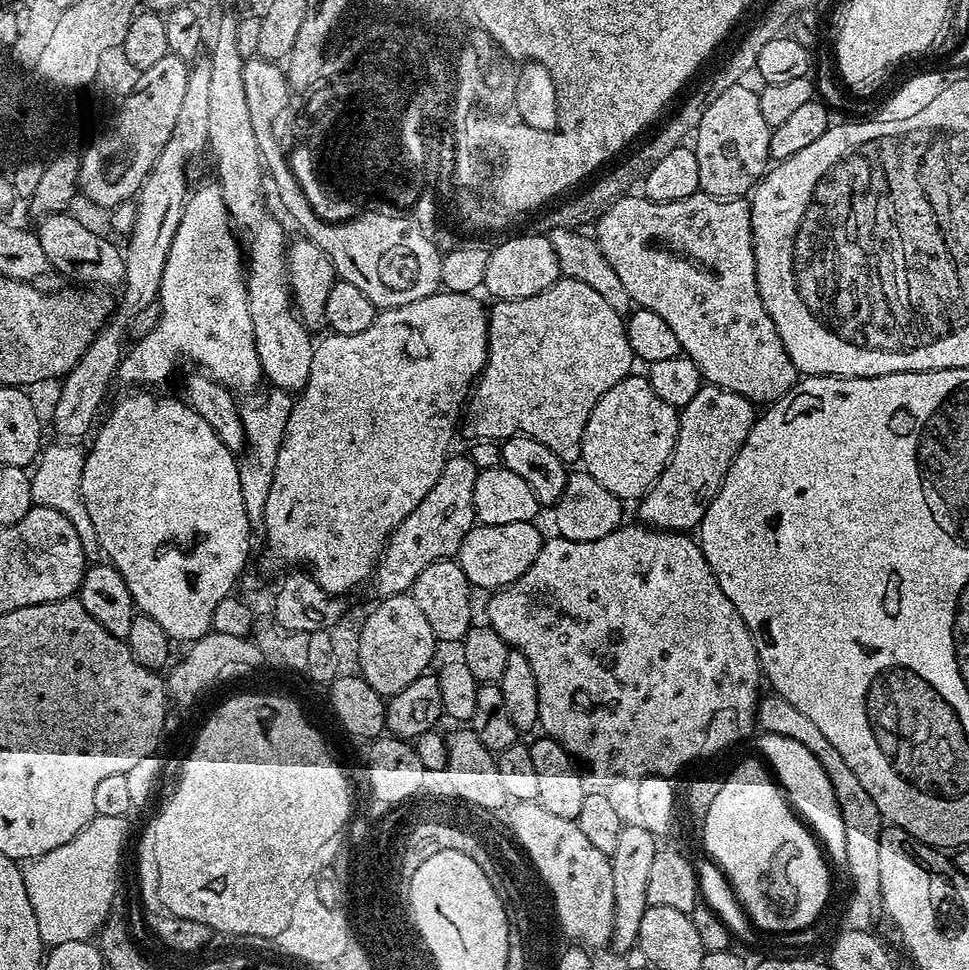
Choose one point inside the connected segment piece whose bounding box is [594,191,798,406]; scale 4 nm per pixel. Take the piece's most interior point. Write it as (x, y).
(691, 262)

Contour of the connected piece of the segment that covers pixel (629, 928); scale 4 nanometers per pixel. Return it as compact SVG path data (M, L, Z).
M639 822L625 823L618 834L618 842L610 853L610 875L614 877L614 912L612 914L611 951L628 952L637 947L638 926L642 926L642 914L650 906L646 898L646 881L650 866L658 851L658 840Z

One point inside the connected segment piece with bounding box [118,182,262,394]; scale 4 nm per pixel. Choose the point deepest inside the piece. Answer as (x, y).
(204, 310)

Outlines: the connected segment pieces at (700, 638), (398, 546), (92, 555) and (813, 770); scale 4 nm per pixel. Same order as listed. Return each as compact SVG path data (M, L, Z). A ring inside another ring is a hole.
M625 523L606 534L606 538L594 538L594 542L574 542L558 534L553 535L553 540L545 539L530 570L526 570L526 574L513 584L495 589L489 595L492 597L488 600L486 620L487 627L495 630L508 643L509 649L521 652L526 662L530 662L530 670L534 670L534 682L538 682L539 727L544 728L543 731L557 740L569 756L581 765L584 763L594 775L617 776L629 782L641 780L644 776L675 777L675 772L686 767L691 760L712 756L727 744L736 744L748 735L751 737L762 695L762 673L754 638L746 622L742 622L742 614L734 610L734 602L722 594L722 586L718 586L718 578L714 578L699 543L693 537L691 540L688 532L669 532L635 523Z
M467 454L449 455L448 461L442 466L442 474L438 474L438 482L430 489L430 494L406 514L406 518L398 527L392 531L388 537L387 544L380 554L380 559L376 561L374 575L371 577L370 585L377 592L377 597L398 596L407 593L412 587L414 578L439 560L446 560L455 557L459 553L462 542L468 537L468 531L477 523L476 511L474 510L474 482L478 469Z
M60 442L52 444L39 453L30 475L30 494L32 502L38 508L53 508L66 518L74 530L78 530L78 538L82 542L85 561L89 565L101 563L105 559L102 542L98 542L98 530L94 530L94 522L90 522L90 514L86 510L86 502L82 498L82 470L84 469L85 449L79 448L76 442ZM36 468L36 469L35 469Z
M760 734L755 737L755 740L757 746L760 747L761 754L759 755L770 765L775 779L786 793L793 809L803 817L807 827L818 837L827 859L833 865L843 865L846 858L846 830L842 830L842 814L834 798L830 778L826 778L818 758L814 758L814 754L806 750L806 746L790 738Z

